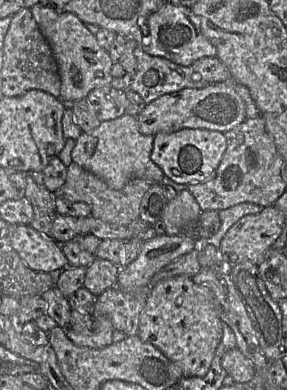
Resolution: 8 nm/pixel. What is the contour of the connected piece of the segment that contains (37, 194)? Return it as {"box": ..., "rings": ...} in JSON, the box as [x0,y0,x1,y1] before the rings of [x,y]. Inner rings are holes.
{"box":[25,174,57,238],"rings":[[[26,174],[25,196],[33,208],[33,219],[29,225],[43,236],[52,238],[51,228],[57,215],[55,194]]]}

